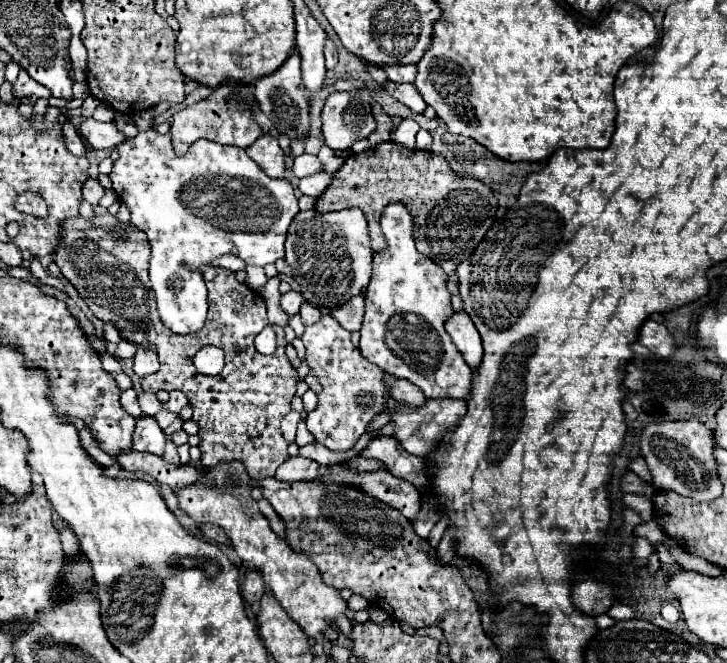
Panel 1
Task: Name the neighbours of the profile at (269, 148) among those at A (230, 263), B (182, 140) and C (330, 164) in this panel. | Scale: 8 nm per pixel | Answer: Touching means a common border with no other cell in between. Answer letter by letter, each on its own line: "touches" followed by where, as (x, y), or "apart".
A: apart
B: touches (254, 141)
C: apart

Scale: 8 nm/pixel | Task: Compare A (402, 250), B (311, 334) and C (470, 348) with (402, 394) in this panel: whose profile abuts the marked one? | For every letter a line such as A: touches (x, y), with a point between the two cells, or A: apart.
A: touches (408, 381)
B: touches (384, 383)
C: apart

